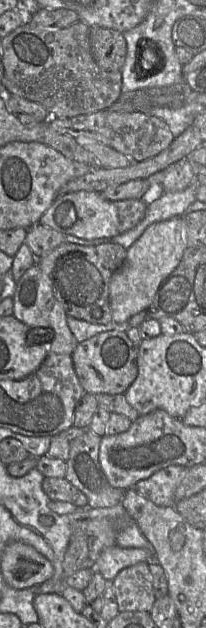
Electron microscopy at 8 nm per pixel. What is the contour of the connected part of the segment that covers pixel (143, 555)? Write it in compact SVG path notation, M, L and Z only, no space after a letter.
M117 544L105 549L97 559L93 571L97 571L107 581L113 581L124 568L139 562L150 563L154 552L144 548L121 548Z

